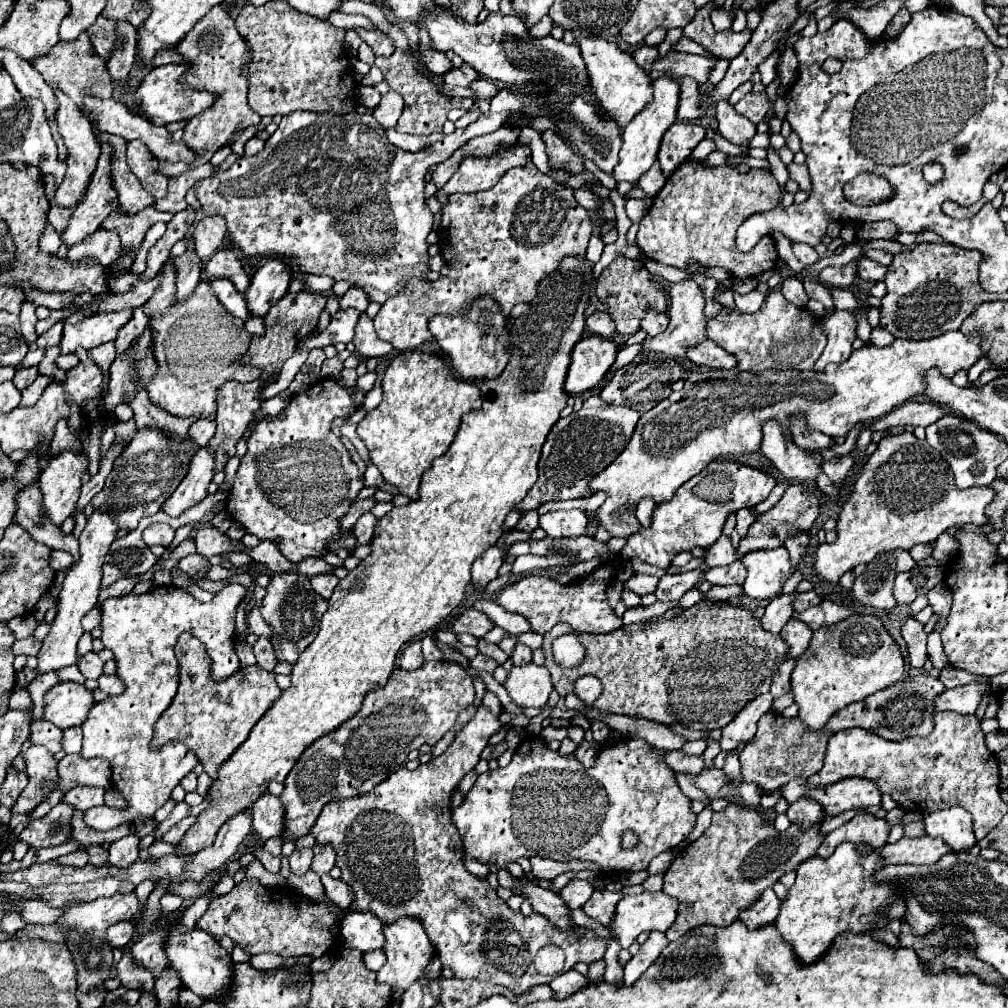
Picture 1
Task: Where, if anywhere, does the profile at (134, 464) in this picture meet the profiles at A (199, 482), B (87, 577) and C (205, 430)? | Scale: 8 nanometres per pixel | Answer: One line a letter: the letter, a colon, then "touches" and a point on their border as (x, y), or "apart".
A: touches (182, 479)
B: touches (111, 515)
C: touches (193, 440)

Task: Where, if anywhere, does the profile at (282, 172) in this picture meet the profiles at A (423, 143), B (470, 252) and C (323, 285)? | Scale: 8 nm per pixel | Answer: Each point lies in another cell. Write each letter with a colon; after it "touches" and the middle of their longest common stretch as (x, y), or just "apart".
A: touches (406, 150)
B: touches (403, 288)
C: touches (320, 274)

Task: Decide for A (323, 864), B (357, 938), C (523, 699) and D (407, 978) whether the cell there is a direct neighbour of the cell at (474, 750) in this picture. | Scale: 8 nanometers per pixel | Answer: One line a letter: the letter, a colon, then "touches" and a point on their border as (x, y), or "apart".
A: touches (332, 846)
B: touches (371, 911)
C: apart
D: touches (422, 926)

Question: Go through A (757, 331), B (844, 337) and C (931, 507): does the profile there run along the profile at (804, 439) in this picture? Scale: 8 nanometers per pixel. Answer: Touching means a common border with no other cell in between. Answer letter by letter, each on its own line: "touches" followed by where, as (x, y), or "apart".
A: apart
B: apart
C: apart

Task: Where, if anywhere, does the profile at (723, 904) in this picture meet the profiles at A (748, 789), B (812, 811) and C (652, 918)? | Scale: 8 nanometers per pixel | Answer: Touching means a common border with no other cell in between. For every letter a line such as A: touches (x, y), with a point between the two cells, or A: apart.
A: touches (750, 806)
B: touches (805, 828)
C: touches (678, 908)

